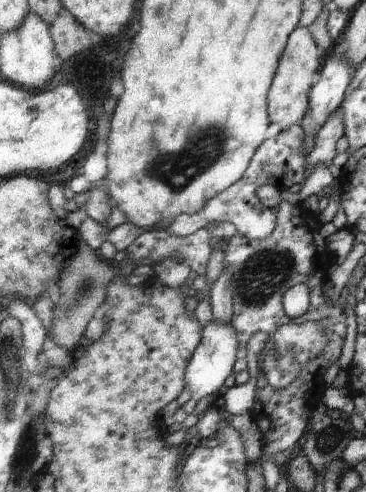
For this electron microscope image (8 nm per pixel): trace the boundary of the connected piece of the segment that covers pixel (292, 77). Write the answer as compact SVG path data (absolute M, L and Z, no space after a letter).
M298 25L287 36L266 97L268 119L272 123L277 123L281 130L289 129L291 125L298 125L303 119L307 111L311 77L319 69L323 56L307 28Z

